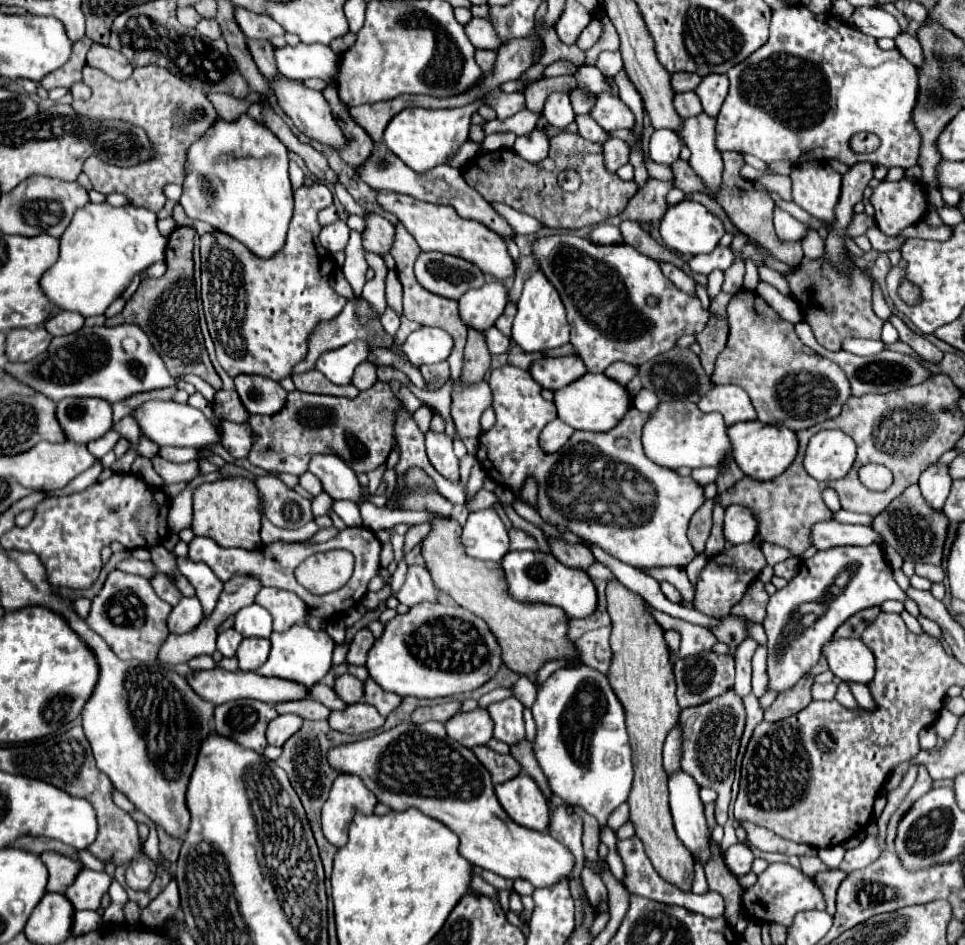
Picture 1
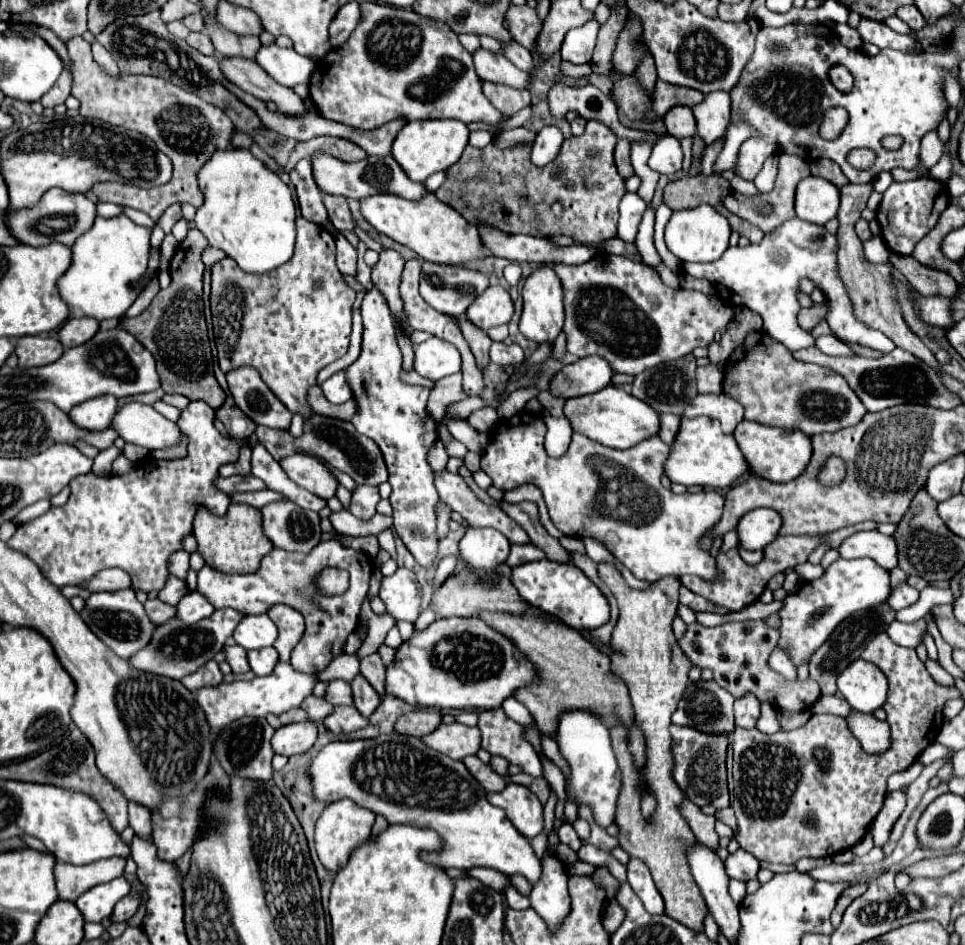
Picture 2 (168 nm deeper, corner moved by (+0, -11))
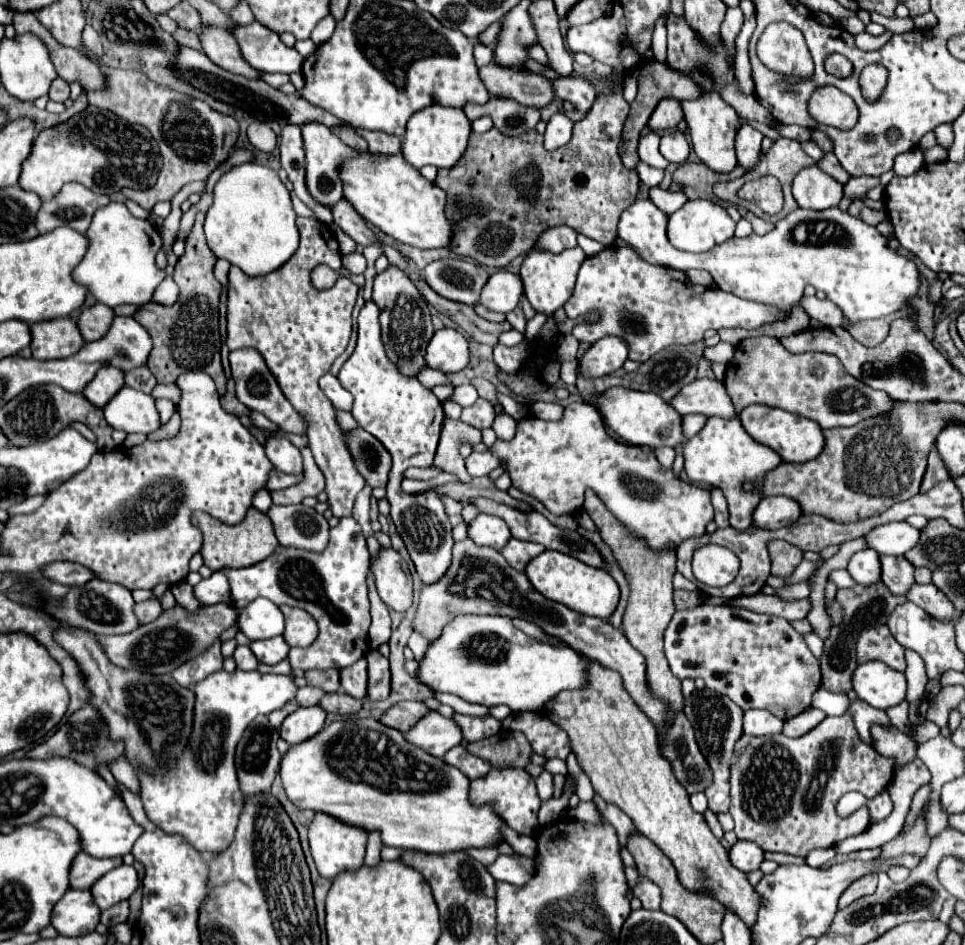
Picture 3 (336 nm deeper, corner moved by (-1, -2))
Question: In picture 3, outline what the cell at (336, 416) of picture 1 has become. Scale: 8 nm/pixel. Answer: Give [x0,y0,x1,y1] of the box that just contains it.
[347,428,391,488]

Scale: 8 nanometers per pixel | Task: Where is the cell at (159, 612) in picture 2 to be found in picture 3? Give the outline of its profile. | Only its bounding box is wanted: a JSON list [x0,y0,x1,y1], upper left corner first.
[133,600,163,624]

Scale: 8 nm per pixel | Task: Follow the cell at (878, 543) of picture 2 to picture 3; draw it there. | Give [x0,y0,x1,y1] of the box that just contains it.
[865,522,921,556]

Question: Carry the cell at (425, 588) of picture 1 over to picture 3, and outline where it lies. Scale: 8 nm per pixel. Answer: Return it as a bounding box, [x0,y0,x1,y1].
[371,548,413,612]

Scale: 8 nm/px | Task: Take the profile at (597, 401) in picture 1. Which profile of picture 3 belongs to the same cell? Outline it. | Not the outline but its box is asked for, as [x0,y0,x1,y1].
[593,388,683,446]

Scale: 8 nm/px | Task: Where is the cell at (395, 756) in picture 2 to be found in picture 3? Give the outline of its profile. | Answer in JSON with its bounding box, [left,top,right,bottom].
[279,718,503,852]

